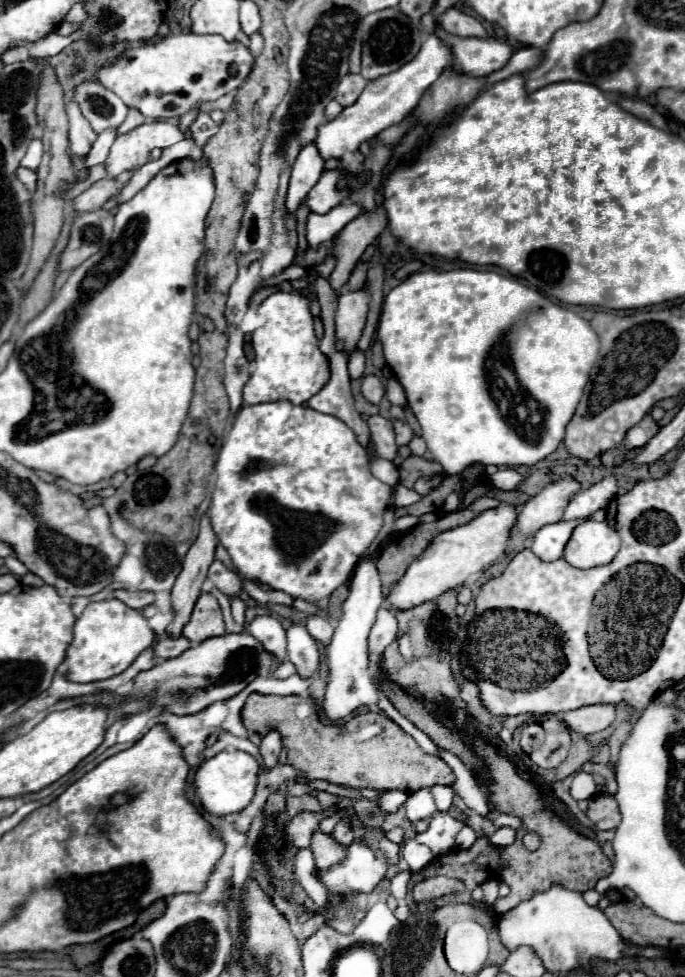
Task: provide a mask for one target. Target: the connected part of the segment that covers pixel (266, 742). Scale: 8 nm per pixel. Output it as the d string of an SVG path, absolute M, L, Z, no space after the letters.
M269 730L261 740L261 754L265 760L265 768L277 764L279 752L281 752L281 734L277 730Z

